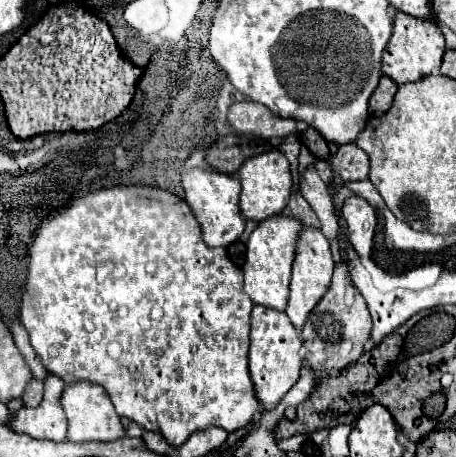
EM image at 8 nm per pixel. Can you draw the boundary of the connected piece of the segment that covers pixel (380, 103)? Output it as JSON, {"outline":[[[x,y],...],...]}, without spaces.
{"outline":[[[386,75],[380,77],[380,83],[378,83],[376,91],[374,91],[372,97],[370,97],[370,107],[368,107],[368,109],[370,109],[370,115],[372,115],[372,117],[384,115],[384,113],[392,107],[396,89],[398,89],[398,85],[396,85],[390,77],[386,77]]]}

